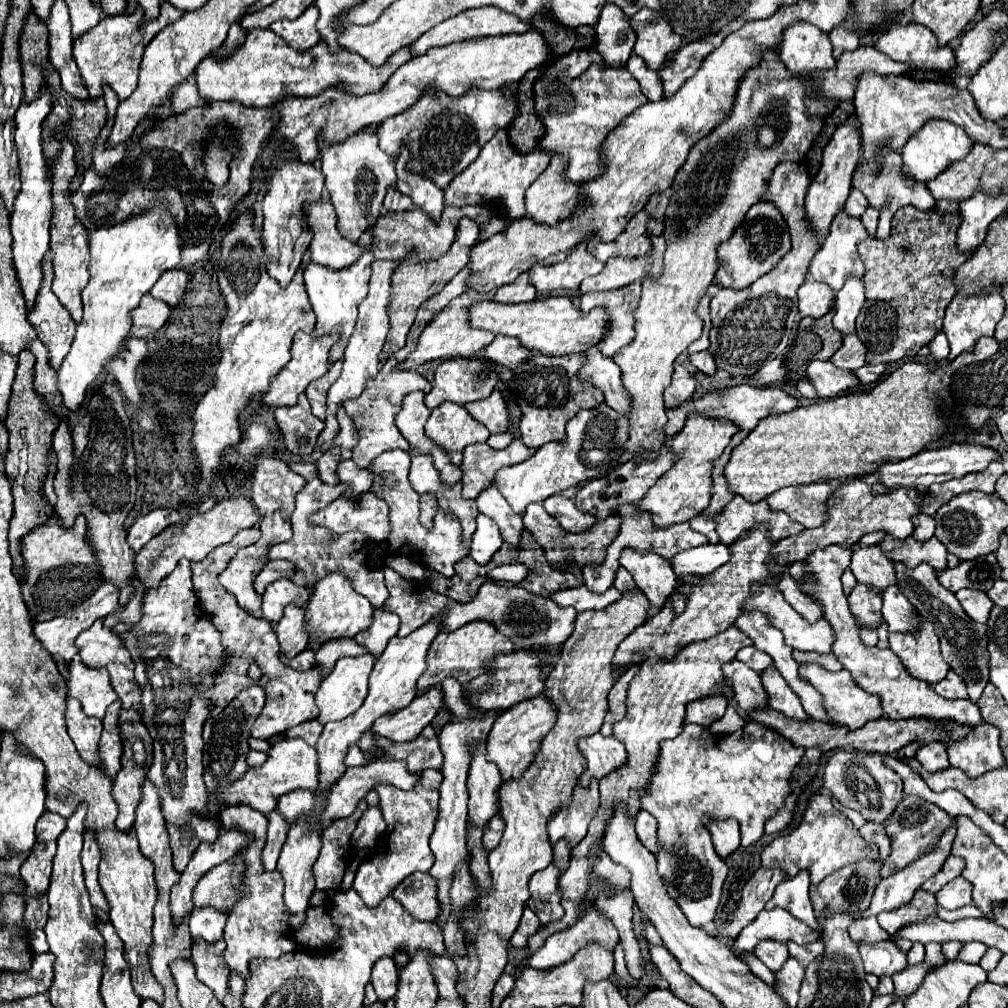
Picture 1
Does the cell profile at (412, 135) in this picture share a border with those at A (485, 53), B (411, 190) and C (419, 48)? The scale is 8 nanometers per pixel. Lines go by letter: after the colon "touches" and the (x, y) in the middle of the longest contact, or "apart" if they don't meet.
A: touches (437, 90)
B: touches (415, 171)
C: apart

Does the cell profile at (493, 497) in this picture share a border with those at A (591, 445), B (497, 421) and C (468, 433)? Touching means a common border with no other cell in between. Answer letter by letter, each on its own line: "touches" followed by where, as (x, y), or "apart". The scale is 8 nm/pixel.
A: touches (506, 498)
B: apart
C: apart

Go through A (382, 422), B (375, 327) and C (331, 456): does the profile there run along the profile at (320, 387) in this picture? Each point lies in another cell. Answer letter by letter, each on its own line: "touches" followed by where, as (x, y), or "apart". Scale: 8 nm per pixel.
A: apart
B: touches (329, 387)
C: apart

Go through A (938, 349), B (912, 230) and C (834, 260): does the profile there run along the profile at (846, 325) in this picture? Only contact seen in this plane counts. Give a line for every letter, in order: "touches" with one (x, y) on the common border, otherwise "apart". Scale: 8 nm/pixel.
A: apart
B: touches (863, 303)
C: touches (845, 279)

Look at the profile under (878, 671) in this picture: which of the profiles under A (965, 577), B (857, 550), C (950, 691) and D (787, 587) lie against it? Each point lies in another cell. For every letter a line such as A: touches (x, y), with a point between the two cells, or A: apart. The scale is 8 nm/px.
A: apart
B: touches (850, 556)
C: touches (945, 697)
D: touches (805, 593)

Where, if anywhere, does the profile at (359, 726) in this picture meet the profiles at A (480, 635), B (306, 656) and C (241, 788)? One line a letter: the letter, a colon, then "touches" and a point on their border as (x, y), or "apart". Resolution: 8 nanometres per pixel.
A: touches (426, 660)
B: apart
C: touches (319, 767)

